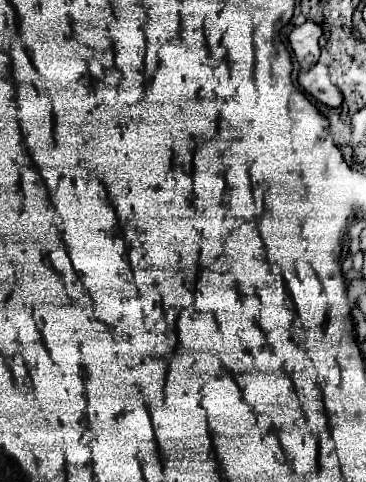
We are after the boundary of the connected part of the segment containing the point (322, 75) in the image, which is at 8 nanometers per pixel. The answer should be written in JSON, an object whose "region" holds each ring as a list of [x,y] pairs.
{"region":[[[318,62],[318,64],[312,66],[310,70],[302,72],[302,74],[298,76],[298,82],[300,82],[300,86],[302,86],[308,94],[312,94],[318,102],[322,102],[322,104],[326,104],[326,106],[332,106],[332,108],[336,108],[336,106],[342,104],[342,92],[340,92],[340,88],[338,88],[336,84],[332,84],[328,66],[324,66],[324,64]]]}

